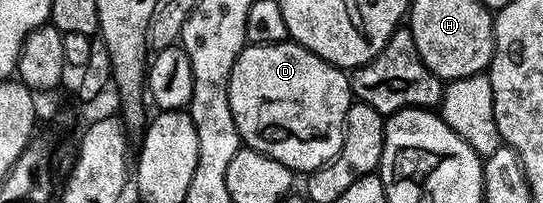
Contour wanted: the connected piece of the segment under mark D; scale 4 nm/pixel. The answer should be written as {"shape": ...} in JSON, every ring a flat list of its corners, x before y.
{"shape":[[293,41,263,47,243,47,230,74,232,117,243,144,280,161,280,165,295,173,312,172,333,161,336,153,340,153,340,145,344,145,346,114,351,102,352,92,347,72,316,57,316,53]]}

